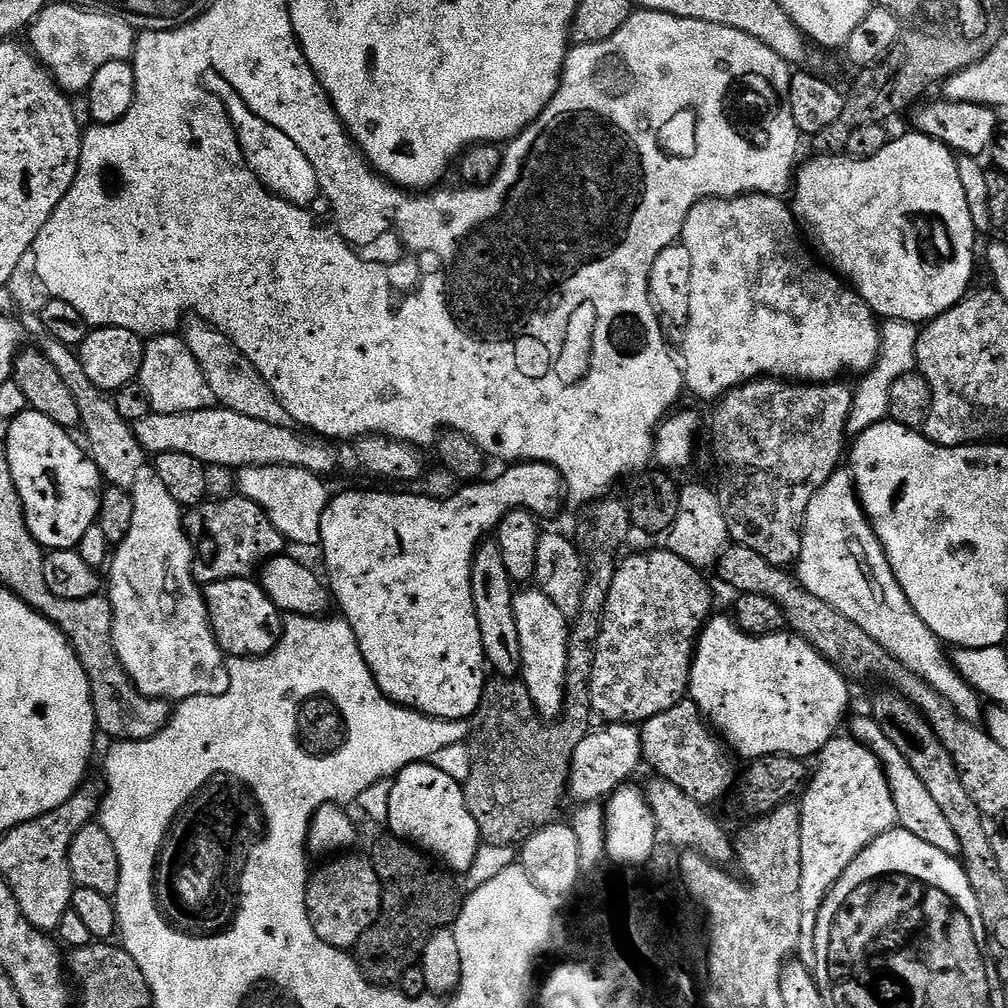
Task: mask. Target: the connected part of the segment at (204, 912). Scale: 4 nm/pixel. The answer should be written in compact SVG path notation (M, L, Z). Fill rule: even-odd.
M223 774L213 776L211 781L205 784L204 787L196 793L194 800L195 804L197 803L196 808L189 807L187 810L181 811L179 816L175 817L172 827L168 829L165 835L164 845L160 847L160 858L156 865L156 907L164 913L164 919L167 920L173 928L188 932L208 934L213 931L212 924L218 923L219 920L231 921L233 919L234 909L237 907L238 901L242 896L244 867L246 866L249 855L258 846L258 836L255 836L255 824L258 822L261 823L262 817L257 801L254 799L251 791L245 790L235 776L226 776Z

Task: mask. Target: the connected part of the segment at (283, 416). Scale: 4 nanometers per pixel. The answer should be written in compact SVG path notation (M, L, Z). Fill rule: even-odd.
M192 318L187 321L187 324L182 332L184 345L194 354L194 358L198 358L198 366L202 366L202 374L206 374L206 382L210 382L212 399L219 407L229 408L238 414L246 414L246 418L258 418L258 422L270 422L270 426L286 428L293 423L286 406L278 402L266 378L258 374L250 358L241 354L238 346L234 346L229 336L211 327L206 320Z

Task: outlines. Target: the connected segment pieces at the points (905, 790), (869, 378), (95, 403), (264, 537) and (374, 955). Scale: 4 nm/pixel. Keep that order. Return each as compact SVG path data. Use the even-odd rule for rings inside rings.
M870 714L854 716L851 717L853 720L850 735L853 740L857 740L862 746L870 749L884 768L886 782L890 786L894 798L894 808L899 827L914 834L914 838L922 838L922 842L927 842L928 845L935 846L937 850L942 850L942 854L959 857L958 834L954 834L950 822L942 815L938 802L934 802L934 797L926 790L924 783L918 779L918 774L914 774L910 762L906 762L906 757L898 751L898 746L894 746L894 742L890 742L890 738L886 738L882 726L878 726L878 722L873 716Z
M884 320L880 330L880 356L875 366L863 373L860 389L857 387L852 400L852 410L848 419L848 435L855 438L861 436L870 426L881 424L889 419L890 390L894 382L902 378L902 374L917 371L916 343L921 334L921 329L909 320Z
M35 312L23 313L22 323L25 333L40 339L39 351L43 352L46 358L50 358L50 366L54 366L54 370L62 374L70 394L74 394L82 433L84 432L85 438L88 439L86 451L98 466L101 477L113 488L132 489L136 484L136 477L145 471L144 459L146 459L144 447L136 437L135 427L126 418L122 418L122 414L118 414L115 399L109 393L98 390L94 382L90 382L89 376L82 370L77 349L67 348L62 342L55 340L46 330L46 326L42 326L40 317Z
M239 494L228 496L225 500L214 500L199 504L184 518L184 527L187 528L188 538L192 541L192 576L197 584L203 586L219 580L242 580L251 577L259 573L267 560L273 560L275 556L285 551L284 535L276 529L274 522L270 522L268 514L257 504Z
M385 834L373 846L370 859L382 886L382 906L380 917L357 942L354 959L369 984L392 986L406 970L419 965L435 932L455 925L460 916L462 892L443 867L435 868L423 851L397 836Z

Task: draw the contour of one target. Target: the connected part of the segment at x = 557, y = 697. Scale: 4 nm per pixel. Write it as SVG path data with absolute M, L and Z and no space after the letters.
M535 586L525 587L513 595L514 614L518 622L518 640L522 642L522 666L519 679L523 680L530 694L530 702L538 714L555 722L564 714L568 690L568 634L570 620Z

